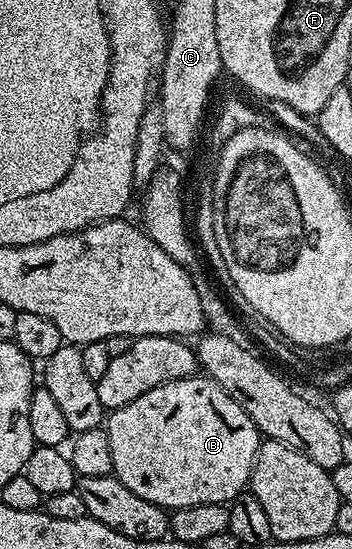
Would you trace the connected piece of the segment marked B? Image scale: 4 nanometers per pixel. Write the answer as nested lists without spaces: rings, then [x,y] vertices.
[[[209,377],[198,378],[173,379],[167,383],[161,383],[159,387],[148,389],[148,393],[136,397],[136,401],[109,412],[104,423],[108,445],[112,445],[112,465],[114,466],[112,474],[114,478],[124,485],[128,485],[128,489],[132,489],[132,493],[136,493],[136,497],[144,497],[144,501],[157,507],[177,509],[179,507],[195,507],[196,505],[212,505],[213,503],[229,505],[237,495],[243,494],[247,490],[250,481],[250,474],[254,468],[260,442],[260,432],[257,425],[252,421],[252,417],[248,417],[248,413],[244,413],[244,409],[240,409],[240,405],[236,405],[236,401],[232,401],[229,393],[213,379]]]

